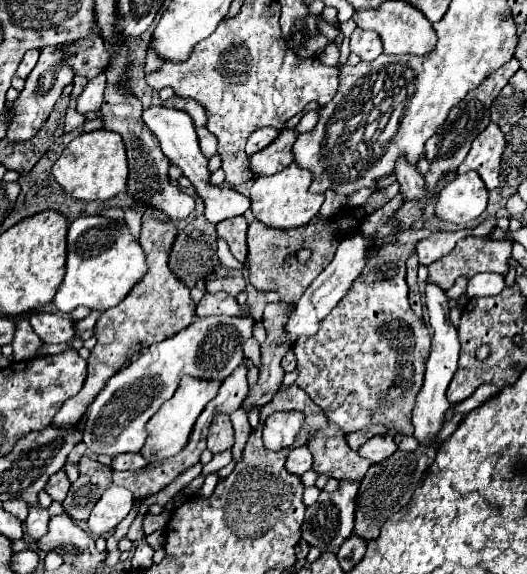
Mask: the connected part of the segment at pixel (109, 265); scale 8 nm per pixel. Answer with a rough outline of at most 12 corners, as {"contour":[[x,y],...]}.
{"contour":[[77,217],[53,303],[111,309],[149,267],[127,223]]}

